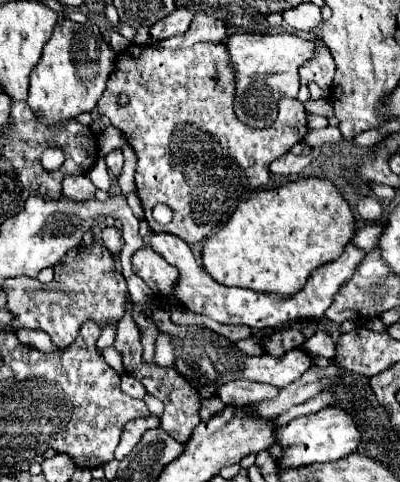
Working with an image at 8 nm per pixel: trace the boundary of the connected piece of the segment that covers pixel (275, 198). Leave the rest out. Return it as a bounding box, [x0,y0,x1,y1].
[201,178,355,298]

